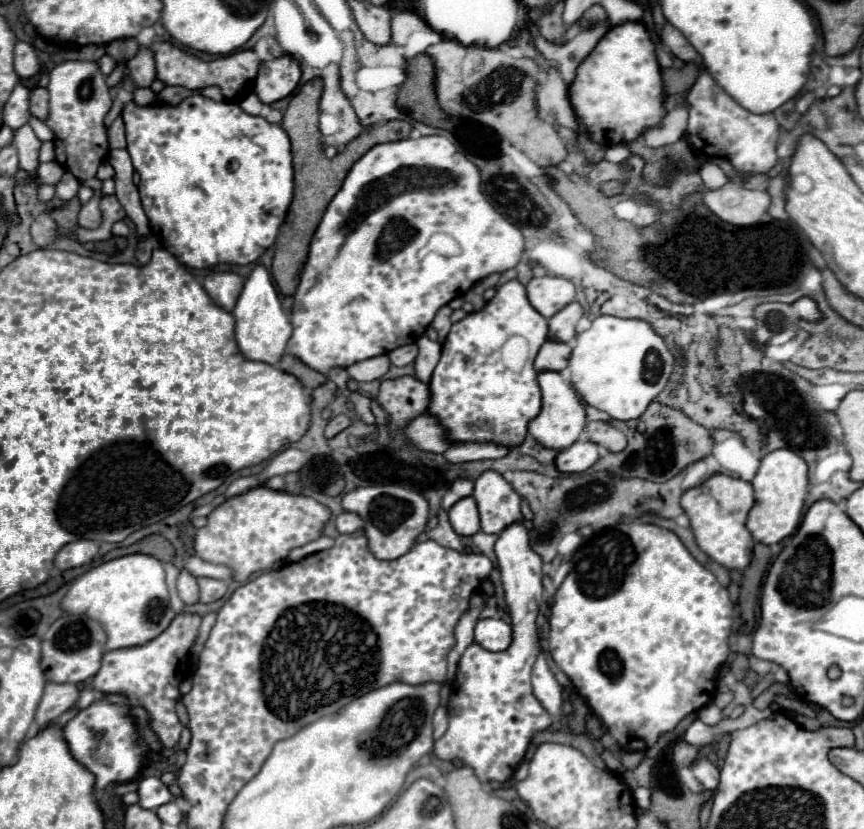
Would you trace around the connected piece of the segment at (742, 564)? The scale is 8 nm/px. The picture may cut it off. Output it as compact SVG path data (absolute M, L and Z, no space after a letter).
M713 474L701 486L687 490L681 498L681 508L691 520L691 530L695 534L697 546L715 562L729 570L743 570L751 562L755 540L745 526L747 514L755 504L753 486L741 478Z

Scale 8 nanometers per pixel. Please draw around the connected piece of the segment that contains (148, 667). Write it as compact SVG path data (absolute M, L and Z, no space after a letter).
M181 612L173 618L171 626L143 646L111 650L103 654L103 664L89 684L93 690L103 694L125 694L139 700L139 704L149 712L151 726L157 732L165 748L175 748L181 738L181 722L175 714L175 704L179 700L179 684L185 678L185 660L197 638L201 616L195 612Z

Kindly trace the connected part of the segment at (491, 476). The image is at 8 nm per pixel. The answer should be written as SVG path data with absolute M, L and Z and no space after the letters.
M483 472L475 480L473 496L479 506L481 530L485 534L499 534L511 522L521 522L528 530L533 529L533 523L521 516L521 496L499 472Z

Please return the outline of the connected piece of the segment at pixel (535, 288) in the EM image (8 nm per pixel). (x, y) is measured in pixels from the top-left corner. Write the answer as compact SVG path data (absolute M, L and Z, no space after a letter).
M557 276L533 278L527 284L527 298L541 316L551 318L551 314L557 314L563 306L575 300L575 286Z

